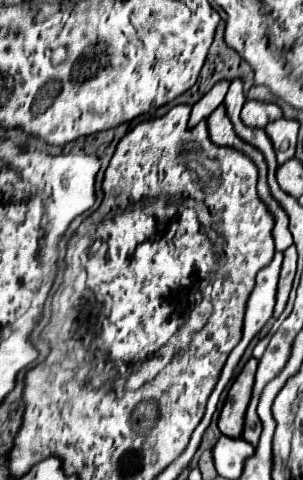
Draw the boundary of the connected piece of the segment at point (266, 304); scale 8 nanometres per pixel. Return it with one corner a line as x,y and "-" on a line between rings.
276,253
274,259
258,271
256,285
248,297
246,303
246,315
244,315
244,327
242,327
242,339
232,349
226,361
240,361
244,349
252,341
252,337
266,325
266,321
272,317
274,309
274,297
276,297
276,285
278,285
278,273
282,265
282,253

